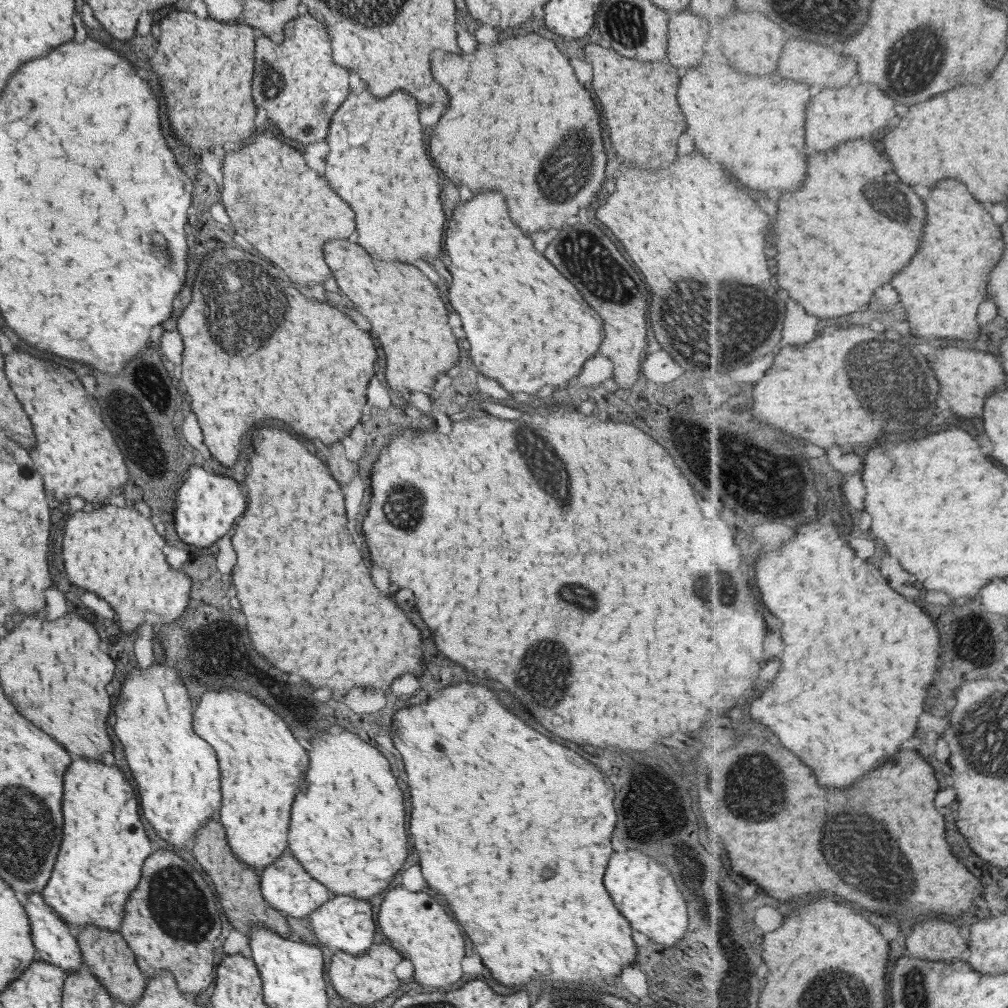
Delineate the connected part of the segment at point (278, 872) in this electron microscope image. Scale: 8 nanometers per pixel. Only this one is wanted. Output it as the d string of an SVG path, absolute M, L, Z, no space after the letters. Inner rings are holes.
M292 854L281 855L278 860L265 867L261 877L261 893L272 908L292 918L308 917L332 897L328 888L312 878L302 866L298 866L298 860Z

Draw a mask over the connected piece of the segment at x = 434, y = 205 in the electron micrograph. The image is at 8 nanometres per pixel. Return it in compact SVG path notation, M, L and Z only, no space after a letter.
M368 90L362 94L350 94L332 118L330 134L326 138L330 144L330 154L326 158L326 178L334 192L356 212L358 244L376 260L414 264L424 256L436 258L442 250L446 222L444 208L440 204L442 178L426 154L422 136L422 126L418 122L418 102L406 92L394 92L388 100L376 100Z

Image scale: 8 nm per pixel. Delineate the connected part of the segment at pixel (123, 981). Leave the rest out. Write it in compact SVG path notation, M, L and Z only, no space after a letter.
M92 925L80 928L75 932L79 944L83 964L98 979L98 982L110 993L110 997L117 1002L136 1006L144 995L147 979L143 972L136 966L137 960L128 943L116 930L98 929Z

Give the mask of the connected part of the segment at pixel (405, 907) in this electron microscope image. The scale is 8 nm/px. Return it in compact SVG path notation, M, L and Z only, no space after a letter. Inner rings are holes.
M398 886L394 890L388 891L380 905L378 915L380 930L384 936L388 937L392 943L403 954L406 954L410 962L414 965L414 978L418 984L428 986L428 988L445 988L450 990L452 984L456 984L464 972L462 971L462 958L464 958L464 938L458 928L458 924L444 912L444 908L426 892L408 892L406 888Z

